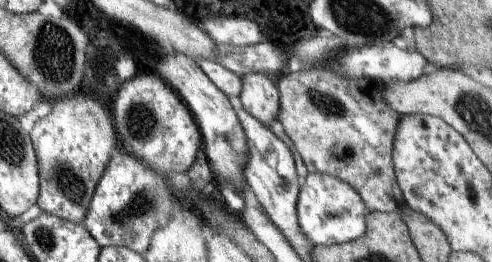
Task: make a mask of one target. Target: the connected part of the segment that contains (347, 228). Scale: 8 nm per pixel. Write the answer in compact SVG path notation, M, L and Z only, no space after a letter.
M310 173L300 189L296 205L297 226L313 245L337 245L360 238L365 233L368 210L357 191L334 177Z

